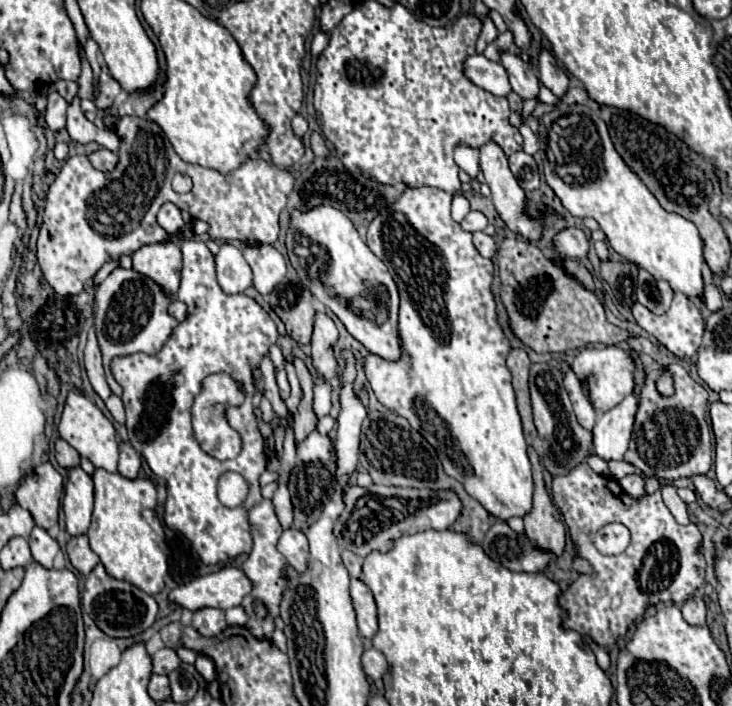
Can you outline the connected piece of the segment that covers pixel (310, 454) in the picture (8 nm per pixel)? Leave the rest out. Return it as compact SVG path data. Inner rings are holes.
M313 430L305 440L295 444L297 448L297 458L303 462L313 462L313 460L329 460L333 454L333 442L329 436L319 434L317 430Z

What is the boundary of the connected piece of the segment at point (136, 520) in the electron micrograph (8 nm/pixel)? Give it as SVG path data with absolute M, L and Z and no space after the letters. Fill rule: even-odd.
M93 472L95 508L89 526L91 550L99 556L105 570L119 580L139 586L147 594L157 594L165 586L167 574L167 544L164 526L155 512L157 490L147 478L125 478L119 472Z

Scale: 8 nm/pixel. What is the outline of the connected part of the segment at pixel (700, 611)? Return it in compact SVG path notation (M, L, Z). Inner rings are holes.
M699 596L689 598L689 600L683 604L681 612L683 612L683 618L685 618L691 626L703 626L703 624L705 624L705 612L707 612L707 608L705 608L705 602L703 602Z

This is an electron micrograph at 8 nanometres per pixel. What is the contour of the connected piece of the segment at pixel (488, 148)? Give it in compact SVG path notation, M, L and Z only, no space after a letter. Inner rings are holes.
M487 142L485 146L479 148L479 152L481 152L481 170L485 174L485 180L487 180L489 188L491 188L495 210L501 216L501 220L505 222L505 226L511 232L523 236L529 242L539 240L541 234L543 234L543 230L545 230L545 220L541 220L541 218L529 218L529 214L525 210L527 208L527 196L525 196L523 188L517 184L515 176L511 174L509 164L507 164L507 156L503 154L503 150L495 142Z

